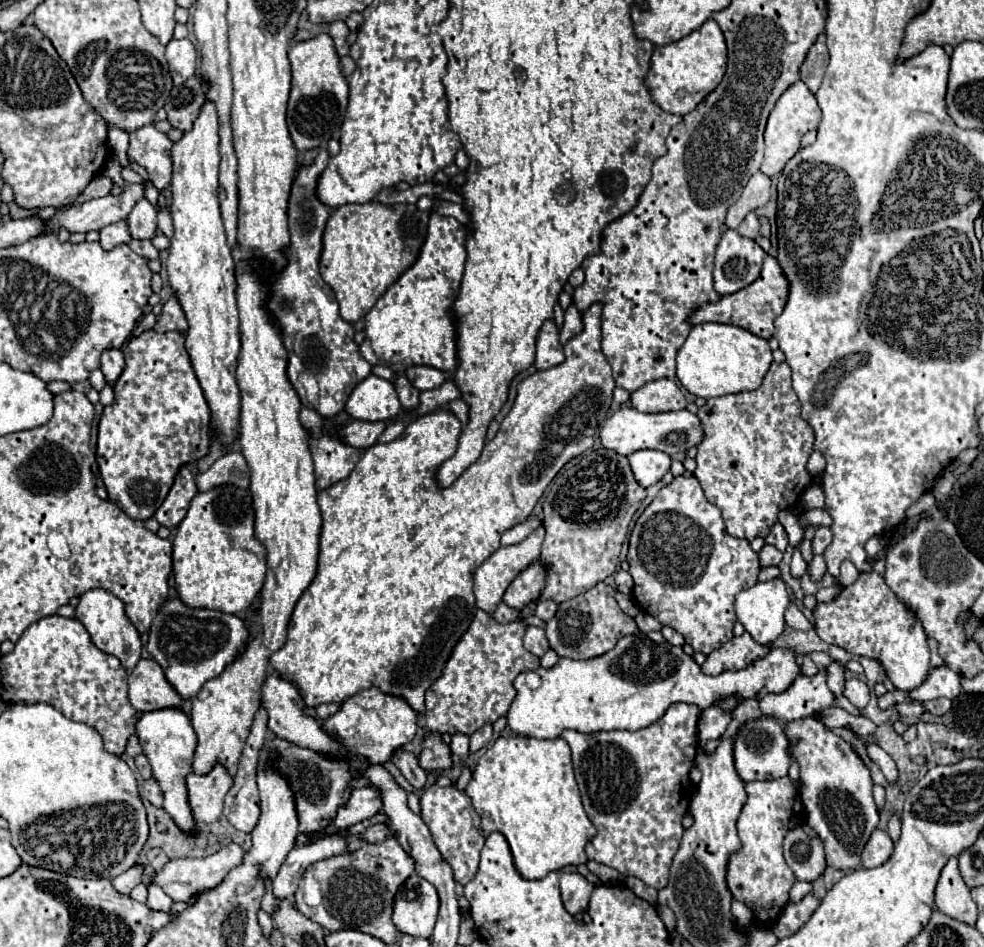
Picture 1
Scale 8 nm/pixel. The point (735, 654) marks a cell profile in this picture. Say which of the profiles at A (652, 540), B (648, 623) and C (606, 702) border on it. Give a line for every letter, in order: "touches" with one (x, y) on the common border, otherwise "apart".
A: touches (720, 646)
B: apart
C: touches (734, 669)

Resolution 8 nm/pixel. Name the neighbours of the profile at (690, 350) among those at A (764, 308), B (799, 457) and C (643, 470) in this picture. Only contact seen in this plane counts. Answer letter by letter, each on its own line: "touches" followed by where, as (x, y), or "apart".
A: touches (735, 326)
B: touches (744, 390)
C: apart

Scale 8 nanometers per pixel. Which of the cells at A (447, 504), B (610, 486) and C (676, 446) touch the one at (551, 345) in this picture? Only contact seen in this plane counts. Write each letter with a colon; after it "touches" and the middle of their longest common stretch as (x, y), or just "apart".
A: touches (556, 364)
B: apart
C: apart

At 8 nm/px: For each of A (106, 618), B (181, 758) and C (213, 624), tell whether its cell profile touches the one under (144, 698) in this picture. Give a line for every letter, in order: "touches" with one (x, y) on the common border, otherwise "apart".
A: touches (135, 665)
B: touches (161, 708)
C: touches (167, 679)

